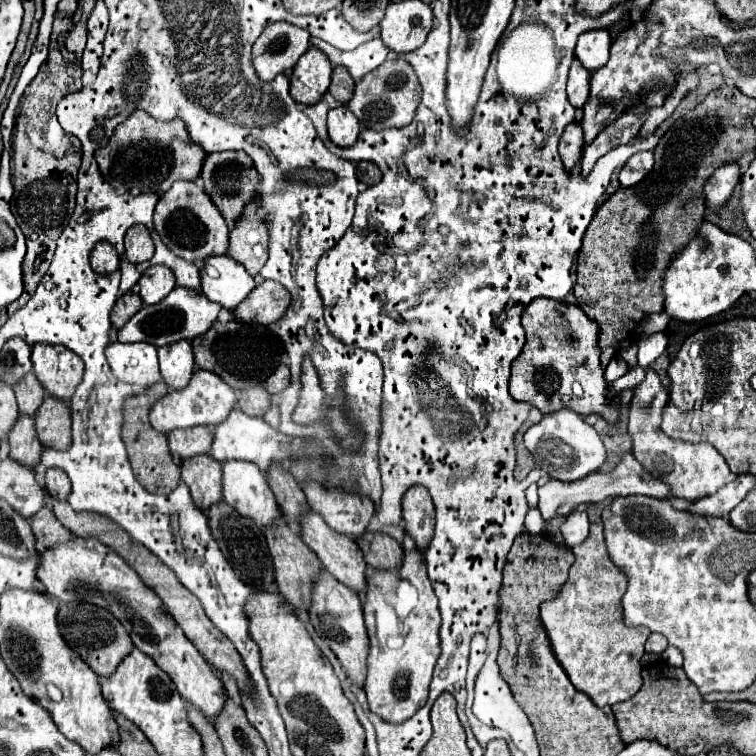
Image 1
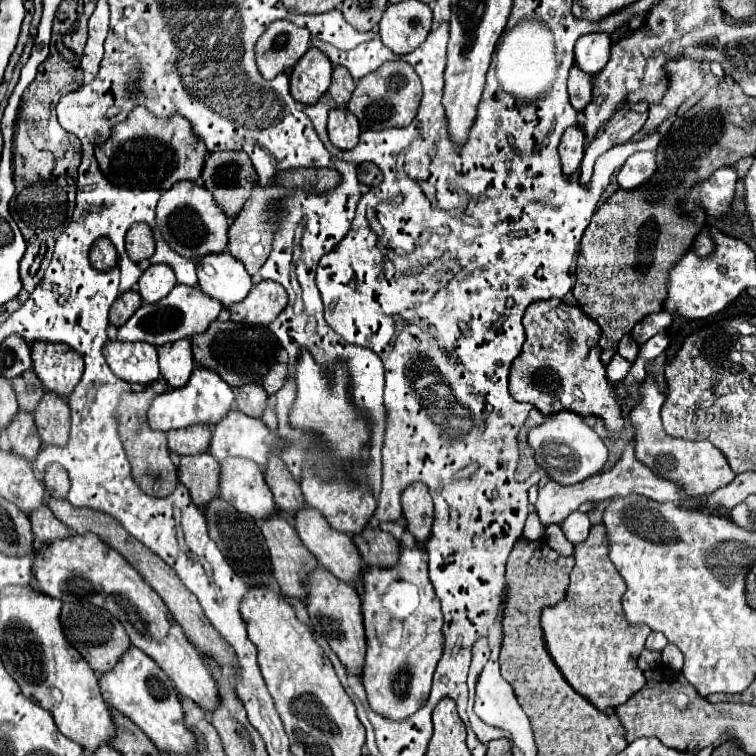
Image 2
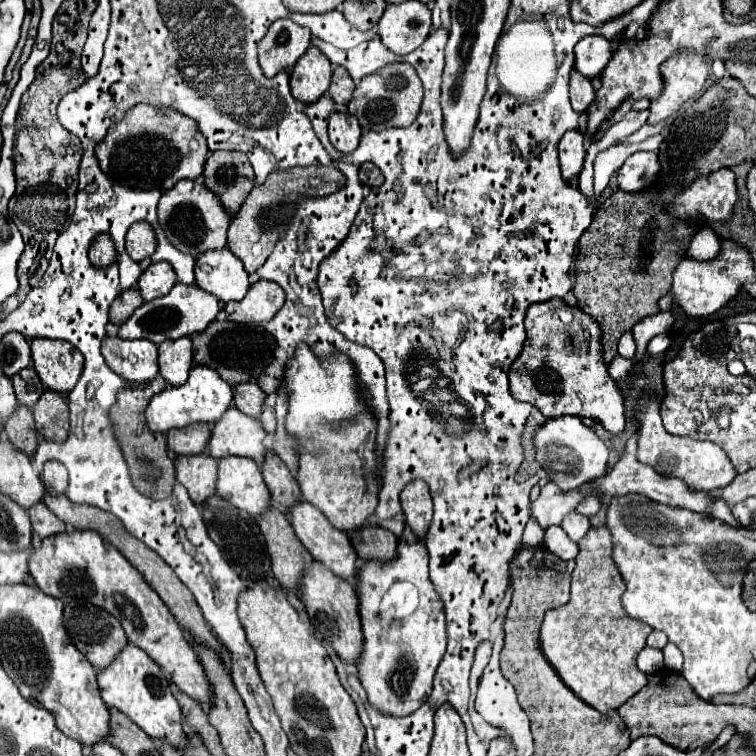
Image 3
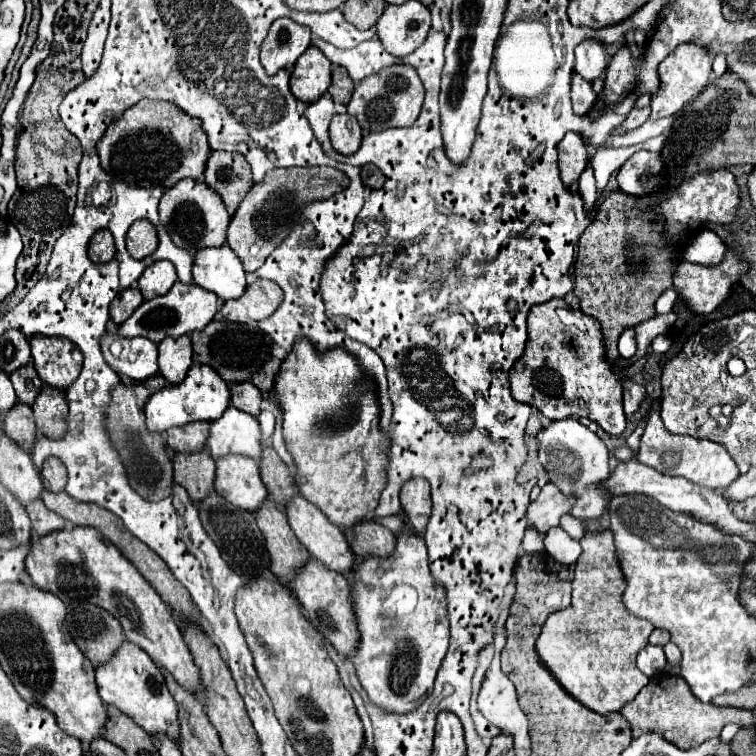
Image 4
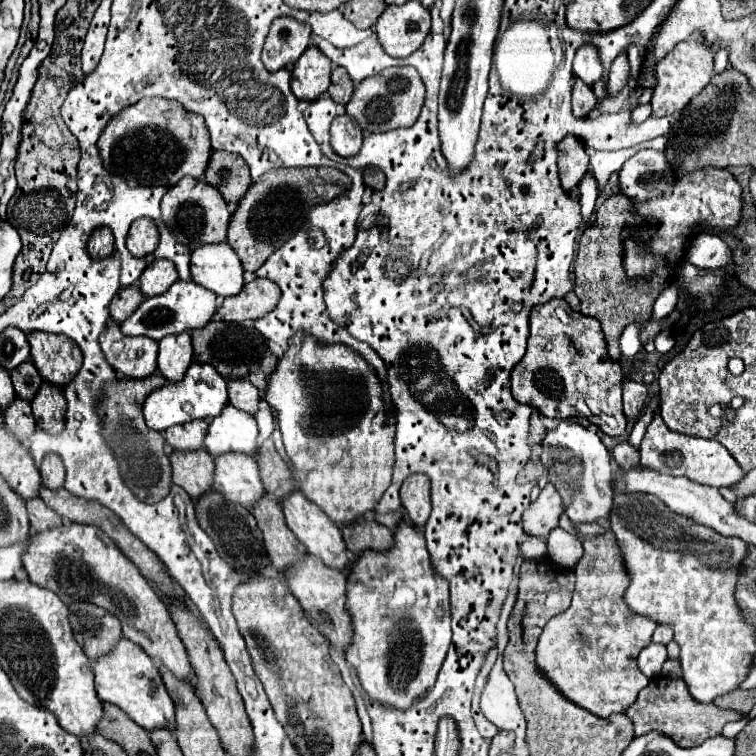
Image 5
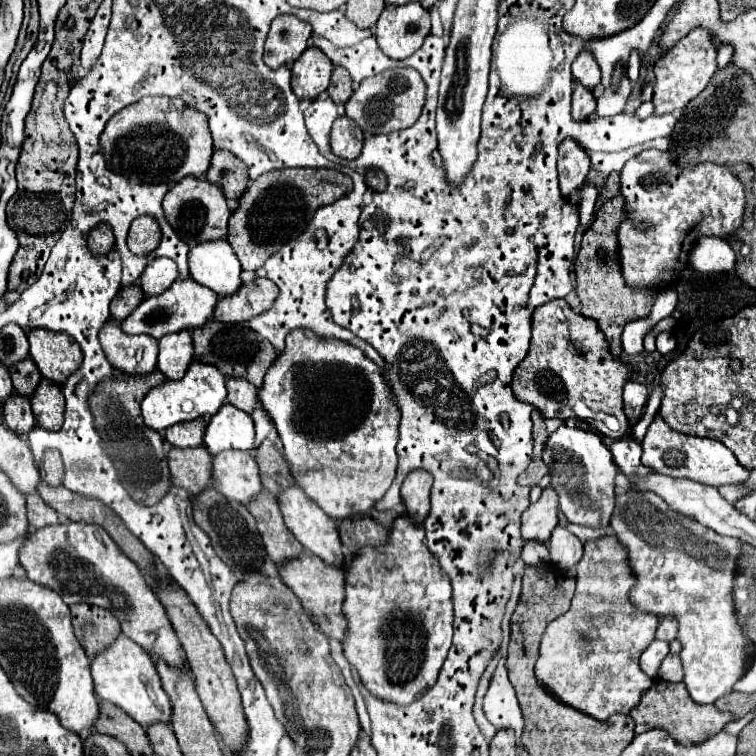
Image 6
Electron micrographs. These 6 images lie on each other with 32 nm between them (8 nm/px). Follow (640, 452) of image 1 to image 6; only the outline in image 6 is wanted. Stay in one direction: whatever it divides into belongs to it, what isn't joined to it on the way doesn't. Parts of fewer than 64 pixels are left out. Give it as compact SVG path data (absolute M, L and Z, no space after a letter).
M658 414L648 426L648 432L642 440L642 448L644 448L642 462L646 466L652 466L654 472L660 472L672 478L688 478L708 486L740 484L748 478L748 470L736 460L736 456L722 442L716 442L710 438L698 438L698 436L684 436L680 432L674 432Z

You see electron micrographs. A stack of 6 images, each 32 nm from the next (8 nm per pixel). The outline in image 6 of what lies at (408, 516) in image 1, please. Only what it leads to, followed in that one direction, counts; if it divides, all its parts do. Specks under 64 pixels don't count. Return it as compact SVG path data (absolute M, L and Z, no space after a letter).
M412 470L402 484L402 502L406 506L408 516L422 524L430 510L430 488L432 474L426 470Z

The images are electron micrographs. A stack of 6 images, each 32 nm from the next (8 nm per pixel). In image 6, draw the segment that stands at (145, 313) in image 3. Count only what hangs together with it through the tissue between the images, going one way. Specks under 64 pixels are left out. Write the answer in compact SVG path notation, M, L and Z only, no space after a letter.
M192 278L176 280L168 290L156 296L146 296L142 304L122 322L122 330L126 334L148 334L156 340L160 340L166 334L188 330L194 326L204 326L208 318L212 318L212 310L216 308L218 296L216 292L208 290L206 286L200 286L198 282L192 282Z

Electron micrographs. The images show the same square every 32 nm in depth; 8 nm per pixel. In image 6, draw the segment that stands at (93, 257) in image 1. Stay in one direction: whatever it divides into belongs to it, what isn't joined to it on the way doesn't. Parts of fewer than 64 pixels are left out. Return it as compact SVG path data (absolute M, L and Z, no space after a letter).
M98 224L88 234L88 248L94 254L106 254L106 250L112 250L114 246L114 234L108 224Z

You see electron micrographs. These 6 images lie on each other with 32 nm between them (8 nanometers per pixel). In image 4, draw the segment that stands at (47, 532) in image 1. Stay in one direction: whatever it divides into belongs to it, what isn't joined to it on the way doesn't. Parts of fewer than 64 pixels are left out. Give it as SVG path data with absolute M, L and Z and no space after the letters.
M40 498L34 500L34 502L30 502L26 506L26 510L28 510L28 516L32 520L32 532L36 536L64 528L64 520L56 512L48 510Z

